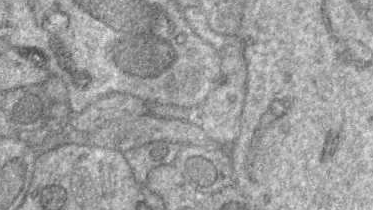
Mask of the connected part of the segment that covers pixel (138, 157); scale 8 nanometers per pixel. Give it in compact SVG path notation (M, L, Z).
M154 141L123 152L134 178L141 186L145 185L149 172L159 166L172 164L183 145Z

